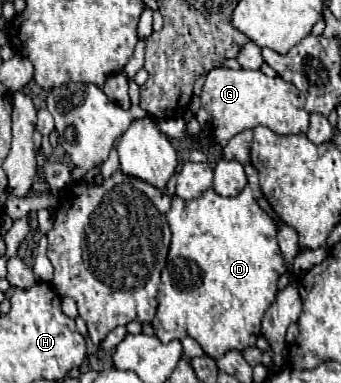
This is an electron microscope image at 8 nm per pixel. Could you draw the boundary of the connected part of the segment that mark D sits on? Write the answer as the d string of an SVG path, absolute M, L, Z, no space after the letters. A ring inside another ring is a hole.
M246 164L244 170L247 184L238 196L222 198L210 188L200 198L190 202L178 196L172 198L172 208L166 214L172 230L172 244L166 268L162 270L158 312L152 320L154 334L164 344L190 336L202 346L202 350L210 358L218 358L234 348L246 350L250 346L256 346L262 316L266 308L274 302L274 296L278 292L278 278L286 272L286 266L276 242L276 226L272 218L260 210L256 200L256 196L262 194L258 184L258 172L252 164Z

